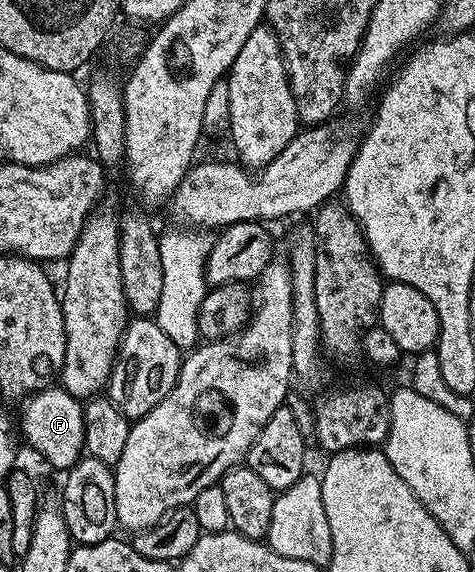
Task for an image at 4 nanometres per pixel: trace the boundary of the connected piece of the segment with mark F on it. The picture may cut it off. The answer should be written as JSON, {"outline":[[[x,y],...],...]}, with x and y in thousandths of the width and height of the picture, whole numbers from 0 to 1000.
{"outline":[[[128,673],[103,675],[65,689],[44,705],[46,759],[55,773],[114,822],[149,822],[177,797],[181,769],[177,766],[175,705],[133,682]]]}

